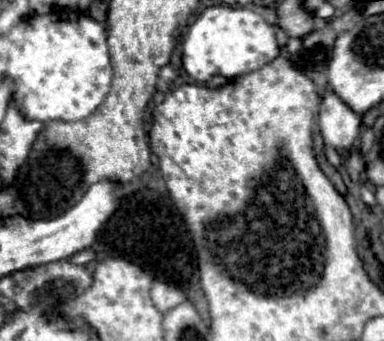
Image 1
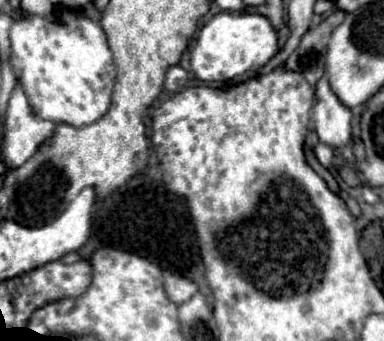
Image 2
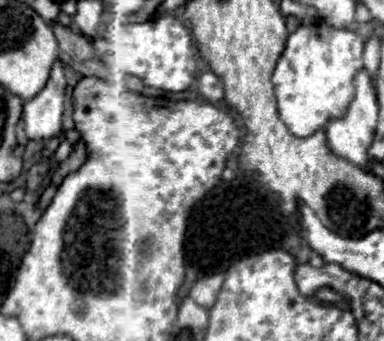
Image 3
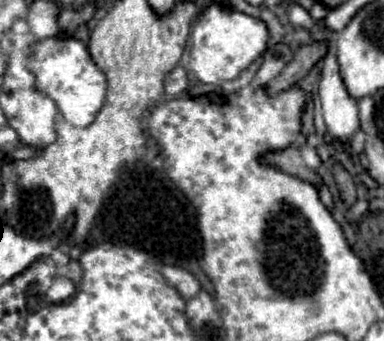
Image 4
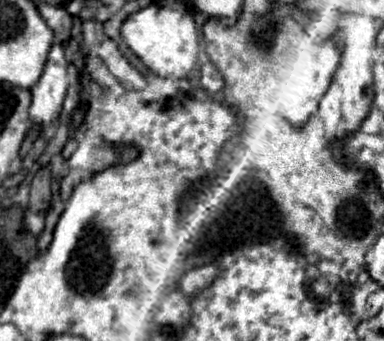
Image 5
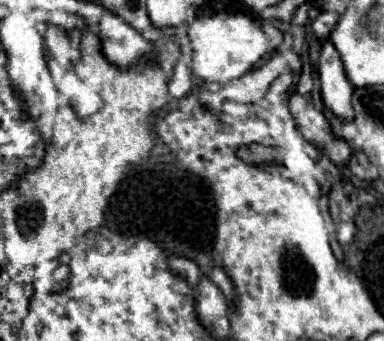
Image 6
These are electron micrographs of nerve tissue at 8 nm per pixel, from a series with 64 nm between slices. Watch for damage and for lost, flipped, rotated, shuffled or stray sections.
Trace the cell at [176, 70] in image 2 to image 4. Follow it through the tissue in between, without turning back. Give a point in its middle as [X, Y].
[178, 81]

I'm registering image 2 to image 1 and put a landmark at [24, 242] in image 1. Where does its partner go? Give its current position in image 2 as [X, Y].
[19, 246]

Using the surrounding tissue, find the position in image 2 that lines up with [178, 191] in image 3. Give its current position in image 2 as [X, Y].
[208, 186]

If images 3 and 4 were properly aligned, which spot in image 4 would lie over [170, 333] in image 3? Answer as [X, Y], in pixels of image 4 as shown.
[220, 329]

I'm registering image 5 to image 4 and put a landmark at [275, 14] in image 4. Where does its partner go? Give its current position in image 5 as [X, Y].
[113, 9]

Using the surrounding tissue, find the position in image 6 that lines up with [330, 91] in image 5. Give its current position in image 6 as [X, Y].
[48, 89]

